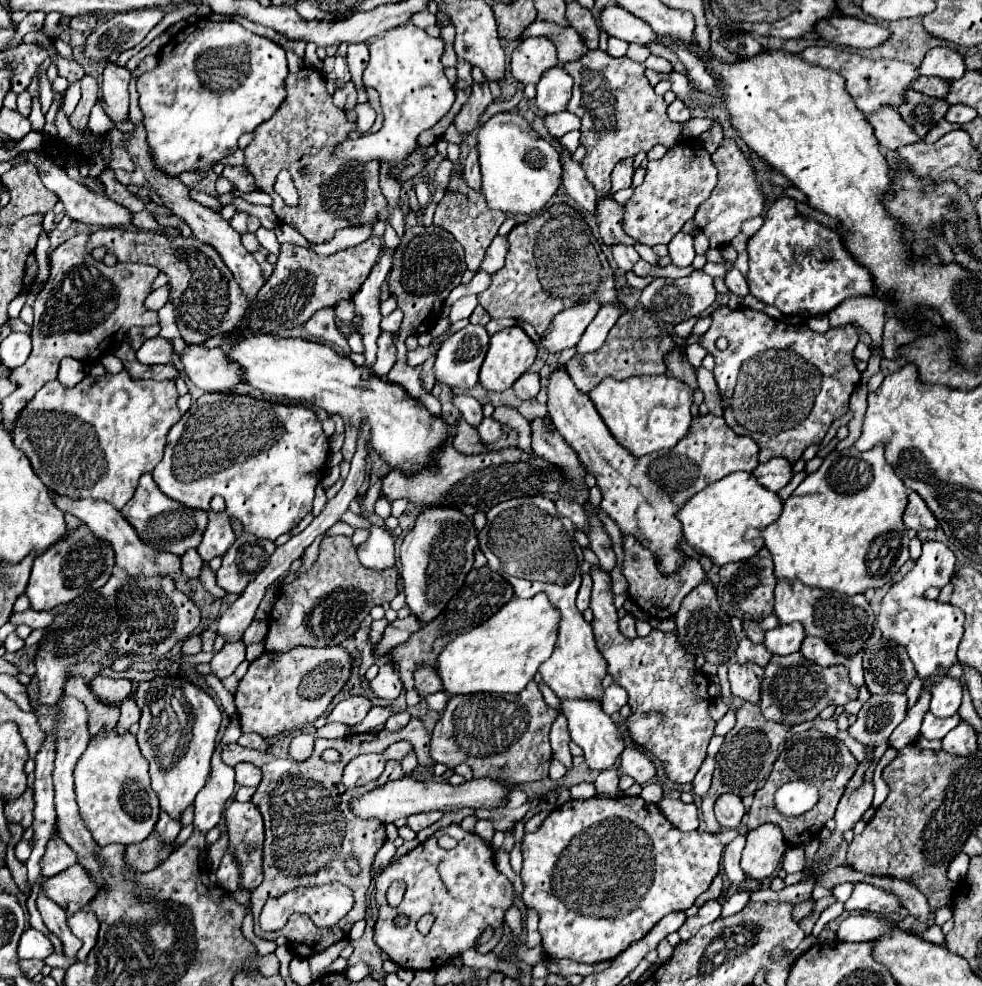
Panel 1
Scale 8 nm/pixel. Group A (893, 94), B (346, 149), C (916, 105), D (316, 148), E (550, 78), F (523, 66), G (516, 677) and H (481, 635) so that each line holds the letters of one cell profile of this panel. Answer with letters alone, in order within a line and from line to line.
A
B
C
D
E
F
G H

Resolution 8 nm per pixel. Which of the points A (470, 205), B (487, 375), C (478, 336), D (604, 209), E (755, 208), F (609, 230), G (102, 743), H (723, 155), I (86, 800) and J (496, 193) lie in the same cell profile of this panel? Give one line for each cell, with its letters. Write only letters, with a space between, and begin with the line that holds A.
A
B
C
D F
E H
G I
J

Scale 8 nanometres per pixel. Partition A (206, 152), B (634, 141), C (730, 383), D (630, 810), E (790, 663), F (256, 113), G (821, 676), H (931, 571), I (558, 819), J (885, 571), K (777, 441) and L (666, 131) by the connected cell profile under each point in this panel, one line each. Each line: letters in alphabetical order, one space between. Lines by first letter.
A F
B L
C K
D I
E G
H
J

